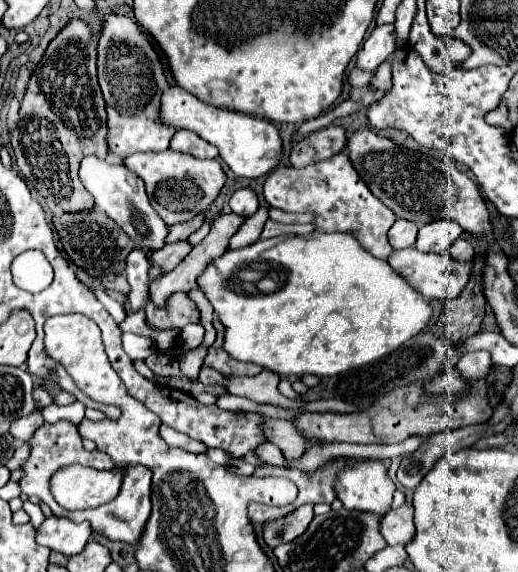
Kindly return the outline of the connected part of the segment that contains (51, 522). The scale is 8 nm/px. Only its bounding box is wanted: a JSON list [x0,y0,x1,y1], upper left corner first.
[35,516,91,556]

